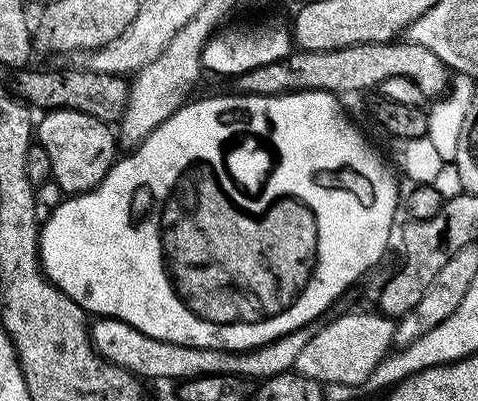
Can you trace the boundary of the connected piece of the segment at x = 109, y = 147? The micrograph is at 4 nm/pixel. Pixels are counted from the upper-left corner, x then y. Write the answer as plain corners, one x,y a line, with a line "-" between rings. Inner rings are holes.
50,109
42,117
45,118
36,122
35,137
51,158
52,181
65,195
90,193
115,164
119,141
114,130
112,133
106,122
83,115
83,111

